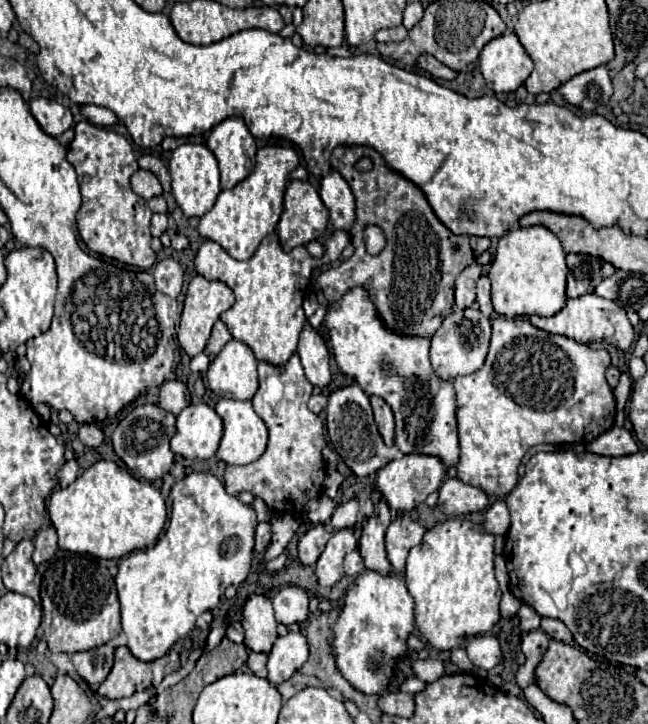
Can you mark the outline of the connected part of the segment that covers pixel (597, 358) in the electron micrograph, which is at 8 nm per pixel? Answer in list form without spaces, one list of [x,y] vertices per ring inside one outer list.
[[[496,318],[492,322],[492,340],[484,366],[468,376],[456,376],[454,390],[458,400],[460,460],[456,474],[460,480],[480,486],[488,496],[504,498],[518,482],[522,456],[536,444],[576,444],[592,442],[614,424],[616,402],[606,382],[610,354],[590,350],[566,336],[554,336],[530,324],[528,318]]]

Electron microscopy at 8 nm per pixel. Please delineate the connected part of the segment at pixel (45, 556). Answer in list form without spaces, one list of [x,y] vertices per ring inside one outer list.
[[[48,526],[44,530],[40,530],[34,538],[34,564],[42,564],[46,560],[50,560],[58,550],[58,536],[54,526]]]

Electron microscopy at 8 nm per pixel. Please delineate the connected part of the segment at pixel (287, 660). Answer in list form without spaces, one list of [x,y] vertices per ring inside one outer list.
[[[288,632],[286,636],[278,636],[270,654],[268,654],[268,680],[272,684],[280,684],[288,680],[308,658],[308,644],[304,634]]]

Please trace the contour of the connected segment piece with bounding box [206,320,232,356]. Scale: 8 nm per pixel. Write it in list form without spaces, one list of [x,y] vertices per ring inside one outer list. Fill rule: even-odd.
[[[218,320],[218,322],[214,324],[214,328],[212,328],[212,336],[210,336],[208,346],[206,346],[208,356],[216,356],[216,354],[222,350],[222,346],[224,346],[230,338],[232,338],[232,334],[228,332],[226,324],[224,324],[222,320]]]

